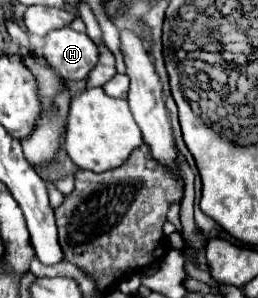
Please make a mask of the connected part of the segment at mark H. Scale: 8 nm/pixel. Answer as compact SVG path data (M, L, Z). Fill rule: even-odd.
M59 28L45 38L43 54L55 72L71 82L85 80L97 64L99 50L87 34L79 34L71 28Z

